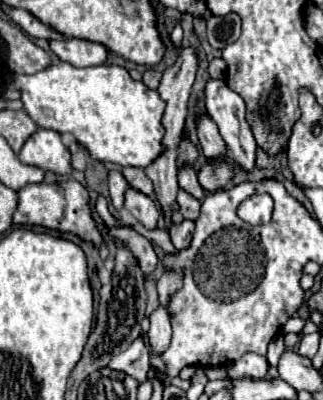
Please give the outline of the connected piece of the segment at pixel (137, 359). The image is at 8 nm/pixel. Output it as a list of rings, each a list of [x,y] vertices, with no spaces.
[[[137,339],[137,341],[133,341],[133,345],[129,349],[119,353],[117,357],[113,357],[107,367],[113,371],[125,371],[127,375],[131,375],[139,383],[143,383],[145,373],[149,369],[149,349],[143,343],[143,339]]]

